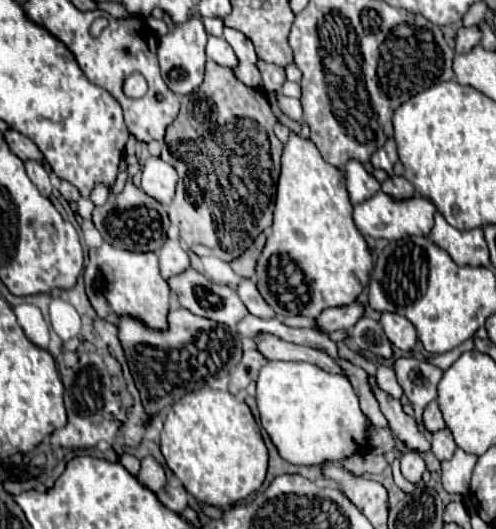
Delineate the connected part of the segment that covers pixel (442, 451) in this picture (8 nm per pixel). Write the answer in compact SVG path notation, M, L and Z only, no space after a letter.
M448 428L432 434L432 452L434 452L434 456L436 456L440 462L450 460L450 458L454 456L456 448L458 448L458 446L456 446L456 442L454 442L454 438L452 438L452 434L450 434Z

